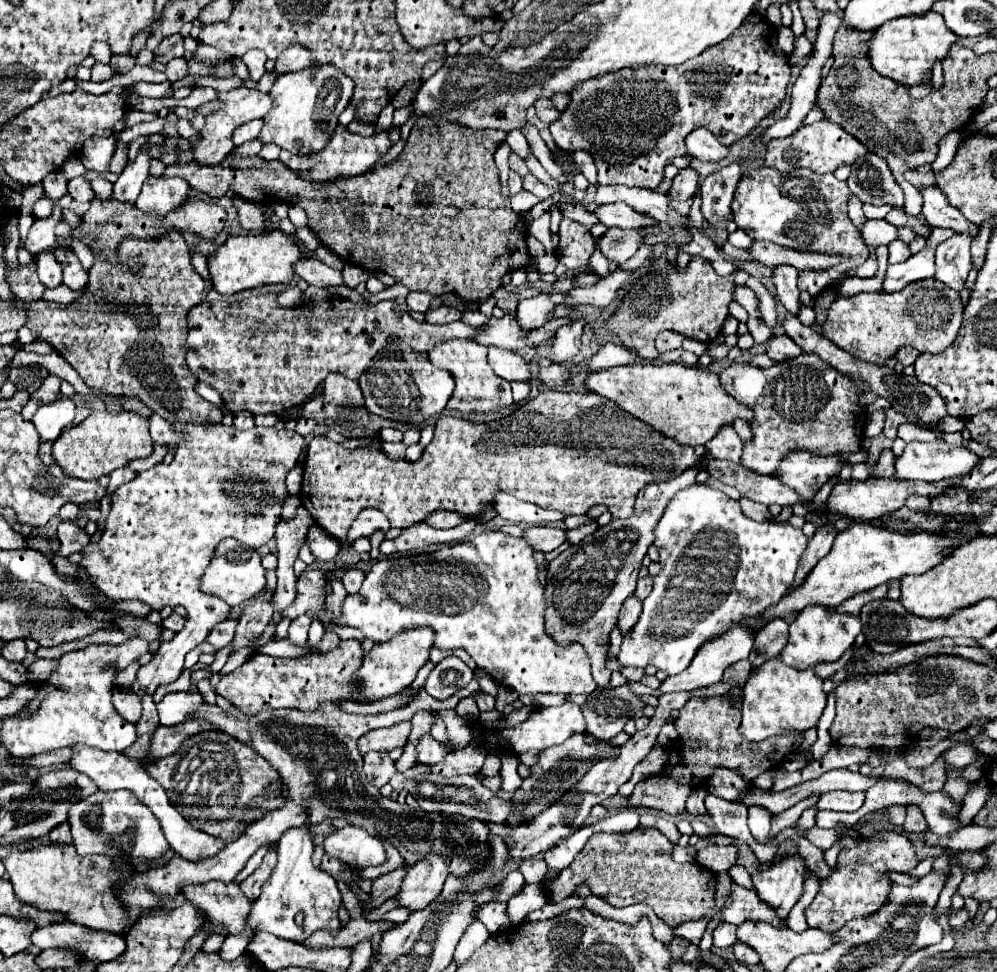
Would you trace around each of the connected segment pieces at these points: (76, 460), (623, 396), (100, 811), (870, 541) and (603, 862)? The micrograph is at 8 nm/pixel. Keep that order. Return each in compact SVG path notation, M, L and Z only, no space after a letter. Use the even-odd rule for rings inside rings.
M92 410L90 416L66 428L52 446L52 456L66 474L82 480L98 480L102 474L110 474L116 468L122 468L134 458L146 458L154 452L154 440L148 430L150 418L138 412L110 412L110 410Z
M632 364L614 366L600 372L592 372L586 378L586 388L616 402L622 410L630 412L638 420L660 430L664 436L674 438L686 446L704 446L716 436L716 432L734 418L752 420L752 410L736 402L734 396L724 392L718 382L718 374L686 364Z
M116 790L114 798L100 794L78 804L72 804L68 824L72 828L74 848L80 856L108 854L156 860L170 848L156 816L130 790Z
M856 522L852 524L848 530L840 532L836 536L836 542L832 546L832 550L814 566L814 570L806 576L806 580L796 586L794 590L790 590L780 602L768 606L760 618L764 620L762 622L762 628L770 622L770 620L776 620L776 618L784 618L786 614L796 614L800 612L804 606L808 604L824 604L824 606L832 606L836 608L840 602L852 598L854 594L860 594L860 592L866 592L866 590L872 590L880 584L886 584L888 580L896 578L900 580L902 576L906 574L924 574L928 568L936 566L944 556L946 556L946 548L948 546L956 546L958 544L958 538L964 536L968 528L960 528L960 536L952 536L952 538L946 538L946 536L940 536L940 534L928 534L928 532L916 532L916 534L898 534L898 532L892 532L892 530L886 530L882 526L874 526L874 524L868 524L868 522Z
M638 828L628 834L594 834L574 862L544 888L546 898L560 902L570 896L580 882L588 882L594 894L618 908L638 902L648 904L670 928L700 920L716 908L716 874L696 860L684 864L674 862L672 844L666 842L666 836L654 832L654 828Z

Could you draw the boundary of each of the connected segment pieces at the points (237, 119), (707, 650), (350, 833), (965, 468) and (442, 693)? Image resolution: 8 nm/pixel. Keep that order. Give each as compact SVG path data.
M244 86L232 88L228 92L220 92L218 98L224 102L224 108L212 112L206 118L206 126L202 128L202 142L192 144L194 160L200 162L200 164L222 162L222 158L226 158L228 152L234 148L232 142L230 142L230 136L232 136L234 128L244 124L244 122L250 122L250 120L256 120L256 118L264 118L264 114L268 114L268 110L272 108L272 102L274 102L270 92L260 92L256 88L244 88Z
M736 624L736 626L732 626L732 630L726 630L724 634L720 634L720 638L712 638L712 640L704 642L698 648L692 664L682 674L668 676L666 680L662 680L660 686L658 686L658 692L662 692L662 694L666 694L666 692L680 692L680 690L688 690L690 692L690 690L704 688L704 686L712 686L716 682L720 682L724 670L730 664L734 664L734 662L738 662L742 658L748 658L750 650L754 646L754 638L756 638L756 634L760 630L762 628L756 628L756 626L750 626L750 624Z
M344 826L326 838L326 854L358 864L360 868L385 862L386 852L378 836L370 836L360 826Z
M942 440L934 442L908 442L906 450L900 458L896 458L896 480L926 480L926 482L938 482L952 476L966 476L970 474L978 464L980 456L974 454L968 446L952 446Z
M448 656L434 666L424 684L424 690L436 700L446 700L460 688L468 686L472 678L474 678L472 670L460 658Z

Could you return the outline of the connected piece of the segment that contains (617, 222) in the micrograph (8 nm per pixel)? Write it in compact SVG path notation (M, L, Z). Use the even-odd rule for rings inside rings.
M588 186L584 190L584 198L580 200L580 206L584 206L588 212L592 212L604 226L612 228L640 228L640 226L658 226L656 220L652 220L646 214L640 214L632 210L624 202L612 202L612 204L596 204L596 186Z

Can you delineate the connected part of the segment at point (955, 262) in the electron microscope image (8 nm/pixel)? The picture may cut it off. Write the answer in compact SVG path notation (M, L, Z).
M954 234L936 246L936 278L954 290L962 290L972 268L968 234Z

